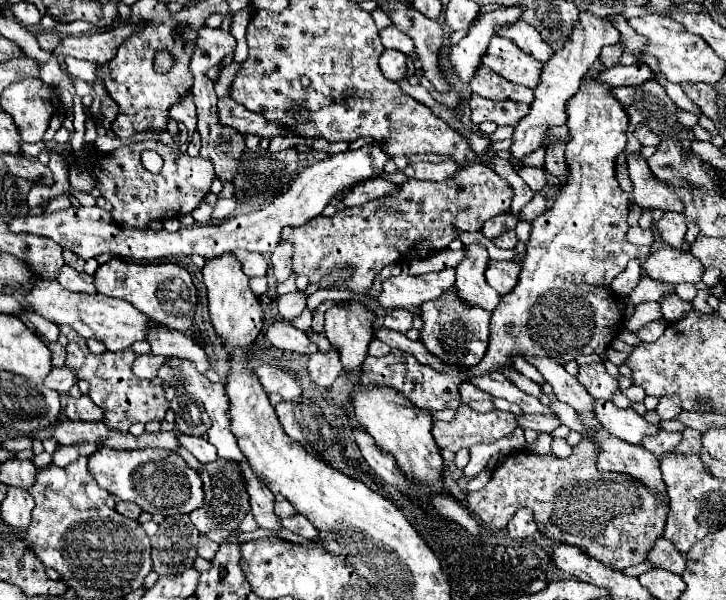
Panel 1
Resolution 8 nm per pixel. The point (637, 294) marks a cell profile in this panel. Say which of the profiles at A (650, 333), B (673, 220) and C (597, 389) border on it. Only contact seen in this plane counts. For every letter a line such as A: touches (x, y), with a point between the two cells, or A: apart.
A: apart
B: apart
C: apart

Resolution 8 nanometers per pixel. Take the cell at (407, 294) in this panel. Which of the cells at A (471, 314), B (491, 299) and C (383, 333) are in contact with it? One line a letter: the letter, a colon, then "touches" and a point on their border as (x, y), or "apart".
A: touches (436, 297)
B: touches (455, 277)
C: apart

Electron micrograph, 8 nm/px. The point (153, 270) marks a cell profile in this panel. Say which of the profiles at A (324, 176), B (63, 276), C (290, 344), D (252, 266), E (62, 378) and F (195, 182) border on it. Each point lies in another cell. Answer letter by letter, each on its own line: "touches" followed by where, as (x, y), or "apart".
A: touches (144, 262)
B: touches (94, 284)
C: apart
D: apart
E: apart
F: apart

